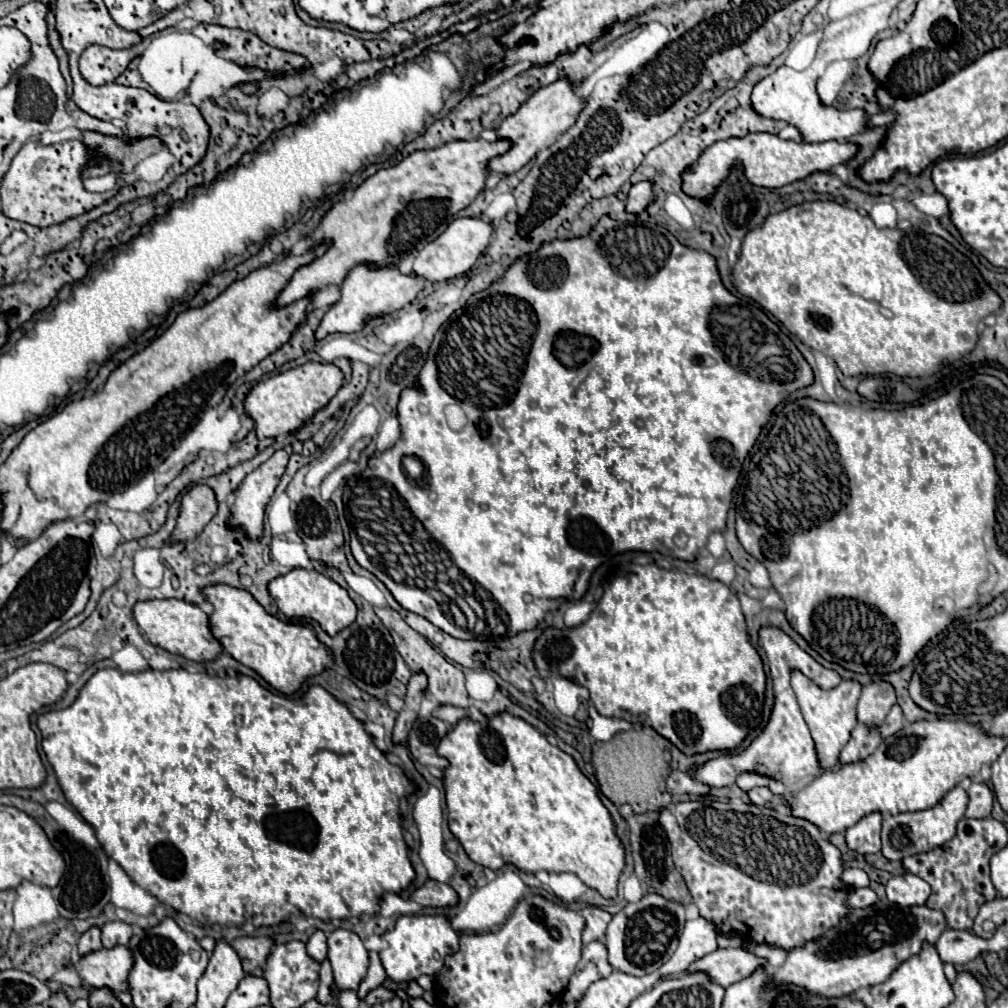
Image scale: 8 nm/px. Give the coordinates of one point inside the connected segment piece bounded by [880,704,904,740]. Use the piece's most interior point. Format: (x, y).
(893, 723)

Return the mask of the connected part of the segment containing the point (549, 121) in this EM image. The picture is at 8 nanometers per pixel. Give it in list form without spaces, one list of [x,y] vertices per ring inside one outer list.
[[[560,78],[558,82],[540,88],[534,92],[520,108],[516,114],[508,116],[496,130],[498,140],[510,140],[510,150],[502,156],[496,156],[488,162],[488,172],[490,174],[512,174],[518,172],[522,166],[526,166],[538,150],[544,150],[556,142],[556,138],[566,132],[578,118],[578,112],[584,108],[584,102],[576,96],[574,88],[566,78]]]

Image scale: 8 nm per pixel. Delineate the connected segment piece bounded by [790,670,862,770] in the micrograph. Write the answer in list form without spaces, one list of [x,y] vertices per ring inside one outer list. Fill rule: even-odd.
[[[800,670],[790,672],[790,684],[792,684],[792,690],[794,690],[796,698],[798,698],[800,708],[802,708],[804,720],[806,720],[806,724],[810,728],[812,740],[816,744],[816,754],[820,756],[820,768],[822,770],[834,768],[838,764],[840,750],[850,740],[850,732],[858,724],[858,720],[856,720],[856,704],[858,704],[862,686],[852,682],[852,680],[842,680],[836,688],[822,690],[816,684],[812,684],[812,680],[808,680]]]

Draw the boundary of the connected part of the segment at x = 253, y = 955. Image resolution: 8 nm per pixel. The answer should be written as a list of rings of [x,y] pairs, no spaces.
[[[236,938],[232,942],[232,948],[236,950],[236,954],[240,956],[242,968],[246,974],[252,974],[256,968],[264,966],[270,950],[272,950],[272,940],[270,938]]]

